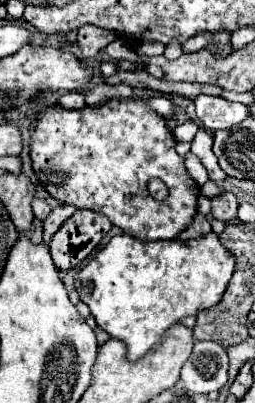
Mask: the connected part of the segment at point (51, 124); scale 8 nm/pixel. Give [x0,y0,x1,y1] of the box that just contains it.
[30,99,200,241]

